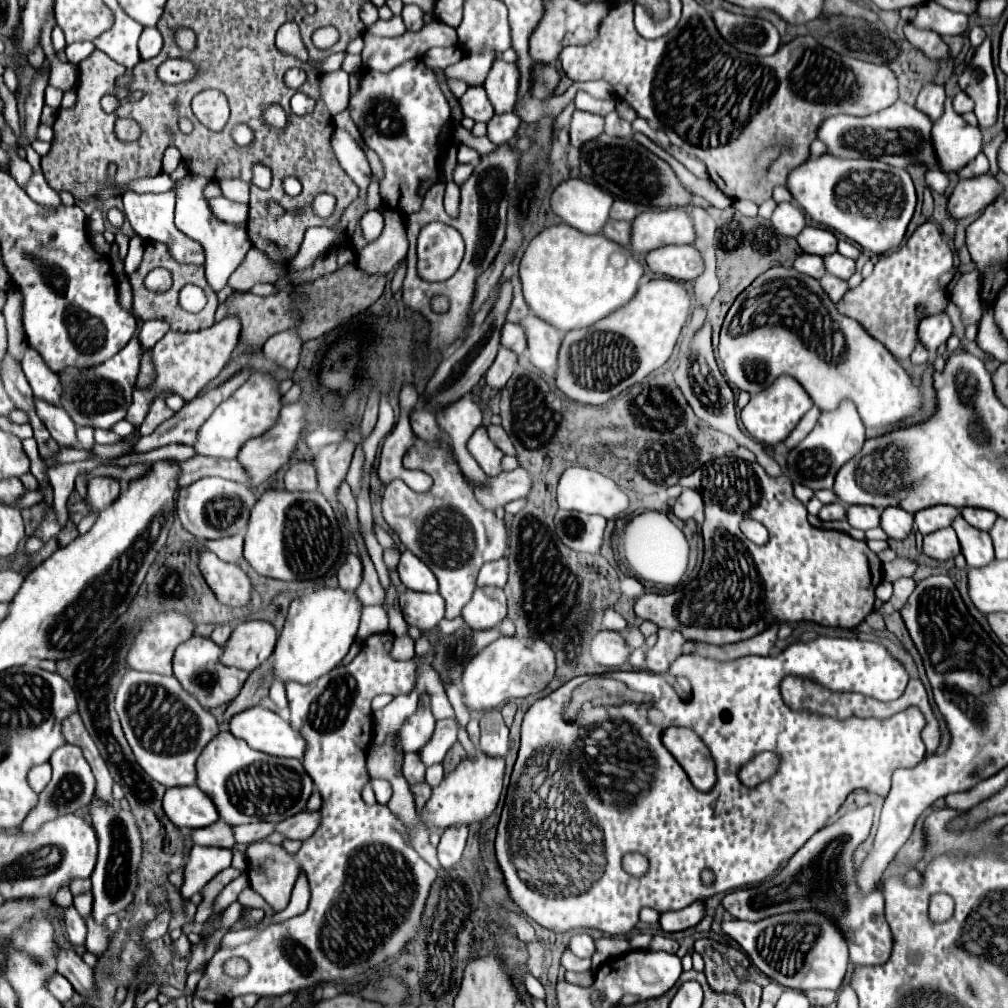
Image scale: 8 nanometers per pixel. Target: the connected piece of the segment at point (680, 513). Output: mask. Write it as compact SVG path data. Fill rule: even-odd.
M682 490L680 498L676 500L674 504L674 514L680 518L680 520L688 520L688 518L694 518L694 514L704 506L702 502L702 496L696 494L694 490Z

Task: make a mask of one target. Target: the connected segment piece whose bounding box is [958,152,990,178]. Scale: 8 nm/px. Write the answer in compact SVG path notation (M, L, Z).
M980 152L970 164L966 164L960 172L958 172L958 176L960 178L970 178L970 176L980 176L980 174L986 174L990 170L990 162L988 162L988 158Z

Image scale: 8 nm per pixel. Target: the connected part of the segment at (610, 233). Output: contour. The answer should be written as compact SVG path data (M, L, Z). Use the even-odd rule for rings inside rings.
M610 220L606 224L606 230L602 230L602 234L610 240L614 240L620 246L628 246L630 244L630 236L632 236L632 224L630 222L618 222L618 220Z

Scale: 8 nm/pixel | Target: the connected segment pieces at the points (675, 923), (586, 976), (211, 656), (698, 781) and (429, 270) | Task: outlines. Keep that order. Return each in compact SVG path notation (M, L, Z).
M694 902L682 910L668 911L660 915L660 924L664 932L680 932L696 926L704 918L704 904Z
M566 972L566 974L564 974L564 978L566 978L566 982L578 984L578 986L590 986L590 984L592 984L592 980L594 980L592 972L584 972L584 974L574 974L574 972Z
M192 636L190 640L182 642L174 654L174 676L178 678L182 688L188 694L192 694L200 702L200 706L206 710L232 702L250 676L250 672L246 670L224 666L220 662L220 656L222 656L222 648L214 644L210 638L202 638L202 636Z
M668 728L662 734L662 742L668 748L668 752L678 760L678 764L688 774L694 788L708 792L716 782L714 772L714 760L706 746L702 746L702 740L688 728Z
M430 222L418 236L418 272L424 280L440 282L450 278L464 256L458 230L442 222Z

